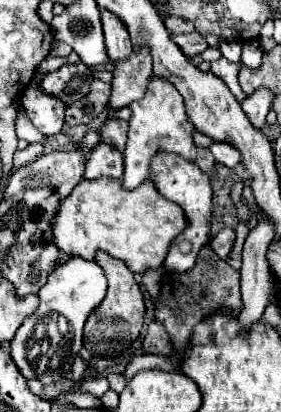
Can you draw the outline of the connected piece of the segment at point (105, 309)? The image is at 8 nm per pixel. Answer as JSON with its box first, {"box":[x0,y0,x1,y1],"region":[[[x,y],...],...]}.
{"box":[83,251,145,357],"region":[[[99,251],[95,255],[95,261],[103,267],[105,277],[109,281],[109,289],[101,305],[89,315],[85,323],[85,335],[83,335],[83,345],[91,351],[93,357],[111,357],[115,347],[127,347],[131,345],[143,327],[143,317],[145,317],[145,303],[143,303],[143,293],[139,289],[139,283],[135,281],[135,275],[121,263],[119,259]]]}

